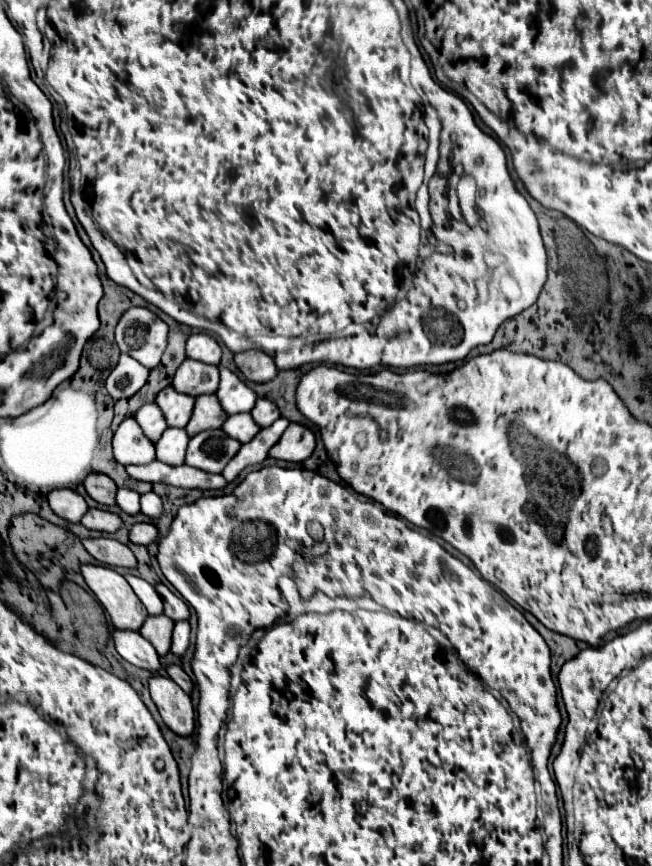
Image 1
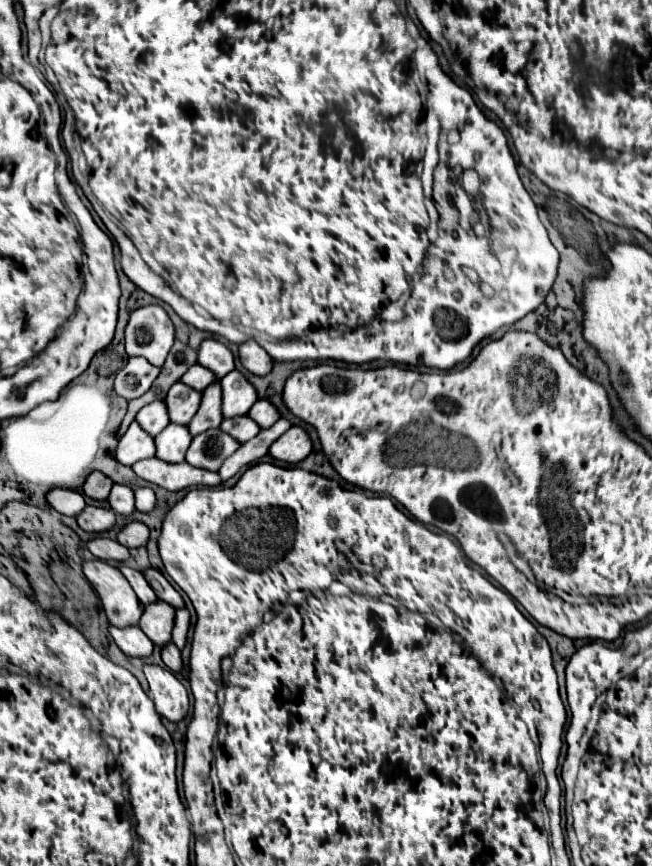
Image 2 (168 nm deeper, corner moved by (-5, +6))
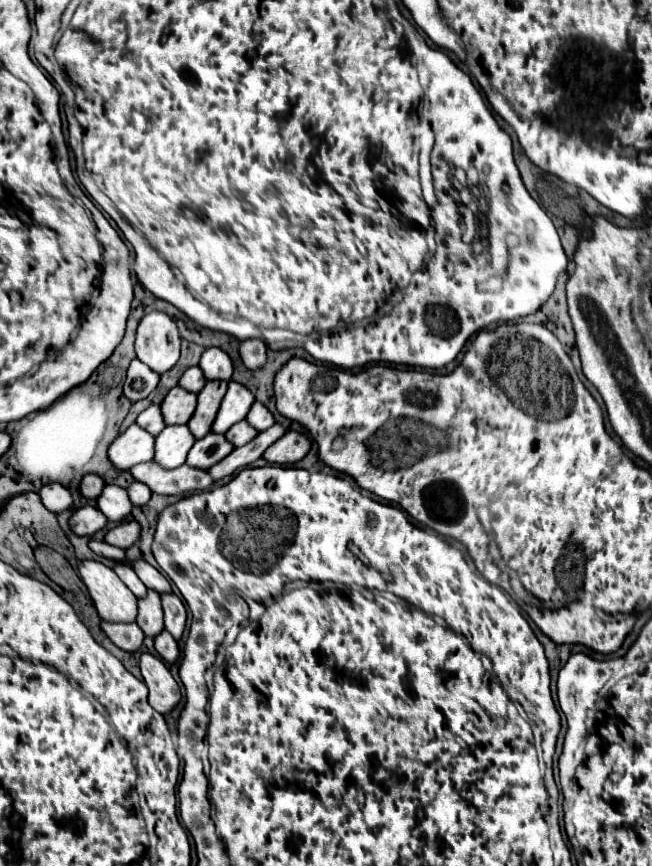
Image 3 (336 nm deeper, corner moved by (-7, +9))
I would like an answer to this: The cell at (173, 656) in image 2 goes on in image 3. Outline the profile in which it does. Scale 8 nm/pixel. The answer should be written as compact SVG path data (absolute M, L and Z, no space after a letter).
M162 631L162 633L158 633L158 635L154 637L154 649L156 649L158 655L160 655L162 659L166 659L168 663L174 663L174 661L178 659L178 655L180 655L178 643L176 643L176 639L174 639L172 635L168 635L168 631Z

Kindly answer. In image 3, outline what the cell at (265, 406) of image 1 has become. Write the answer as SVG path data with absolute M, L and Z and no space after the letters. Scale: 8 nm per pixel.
M254 401L254 405L250 407L250 411L248 411L248 415L246 415L246 421L248 421L256 431L264 431L264 429L268 429L268 427L274 425L272 413L270 413L262 403L258 403L258 401Z

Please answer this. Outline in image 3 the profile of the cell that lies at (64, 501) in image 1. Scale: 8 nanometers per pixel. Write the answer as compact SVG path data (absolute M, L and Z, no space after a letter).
M48 483L40 489L40 497L42 497L42 503L48 511L52 513L60 513L64 509L68 509L72 505L72 495L66 487L58 485L58 483Z

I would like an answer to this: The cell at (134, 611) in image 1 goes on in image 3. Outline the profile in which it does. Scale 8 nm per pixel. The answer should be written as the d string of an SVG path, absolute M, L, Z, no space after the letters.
M82 561L78 575L88 589L100 619L112 623L130 623L136 619L136 597L120 583L110 567L98 561Z

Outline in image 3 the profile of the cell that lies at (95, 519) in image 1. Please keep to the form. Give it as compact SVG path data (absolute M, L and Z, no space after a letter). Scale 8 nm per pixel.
M82 507L78 511L72 513L72 517L68 519L70 529L80 535L80 537L90 537L96 531L104 529L108 523L108 519L104 517L104 513L100 513L96 507Z

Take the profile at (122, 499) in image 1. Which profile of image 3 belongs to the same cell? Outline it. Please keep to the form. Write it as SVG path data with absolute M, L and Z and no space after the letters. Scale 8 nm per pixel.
M106 485L96 501L98 501L98 509L112 523L120 523L122 519L126 519L132 509L132 503L128 499L126 489L116 487L116 485Z

